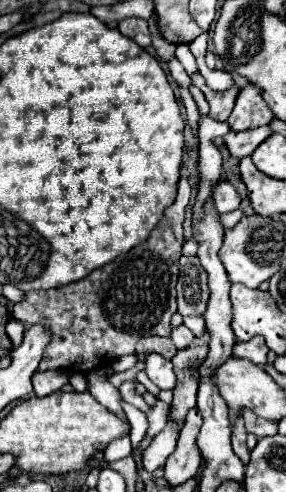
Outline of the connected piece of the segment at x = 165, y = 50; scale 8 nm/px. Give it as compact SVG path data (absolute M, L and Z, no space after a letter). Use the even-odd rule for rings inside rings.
M152 16L148 24L150 24L150 30L152 30L154 50L158 52L158 56L160 56L162 60L170 60L170 58L174 58L174 50L176 50L176 46L170 44L170 42L164 42L164 40L160 38L160 34L156 34L156 16Z

